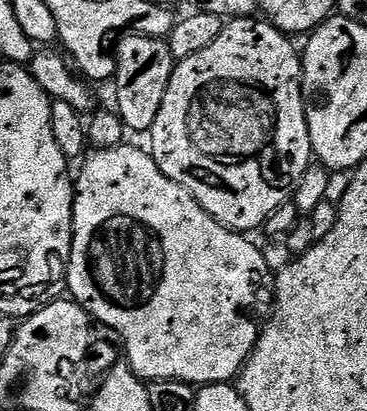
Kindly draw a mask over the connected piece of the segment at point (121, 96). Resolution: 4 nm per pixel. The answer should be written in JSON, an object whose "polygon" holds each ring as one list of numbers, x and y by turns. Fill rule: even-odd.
{"polygon":[[125,35,117,44,115,56,115,104,114,110,128,132,150,132,161,101,165,101,165,89,169,89,171,74,175,71,176,60,171,56,171,48,163,39]]}

